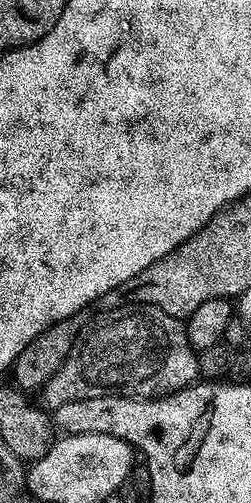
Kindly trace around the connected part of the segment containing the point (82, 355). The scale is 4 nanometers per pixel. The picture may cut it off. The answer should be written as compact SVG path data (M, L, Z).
M131 305L129 307L119 307L108 311L107 313L99 312L92 320L90 320L84 328L82 334L76 339L76 343L72 347L72 351L68 355L68 359L64 359L64 363L60 367L60 371L56 371L56 375L52 377L46 384L42 396L46 399L45 408L53 411L59 409L64 403L72 403L80 399L96 399L104 395L112 395L113 397L136 397L139 399L149 399L151 397L165 397L168 393L175 393L178 389L184 389L188 385L195 384L199 380L198 371L198 355L199 350L192 347L192 343L186 334L185 324L179 318L168 315L164 311L160 311L151 305Z

